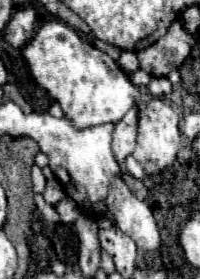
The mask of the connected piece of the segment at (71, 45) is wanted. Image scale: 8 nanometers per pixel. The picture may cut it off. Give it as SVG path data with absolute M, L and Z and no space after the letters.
M46 21L24 47L24 51L34 81L44 87L54 101L60 103L64 117L76 129L118 123L140 97L140 89L132 85L120 65L104 51L84 41L64 21Z

